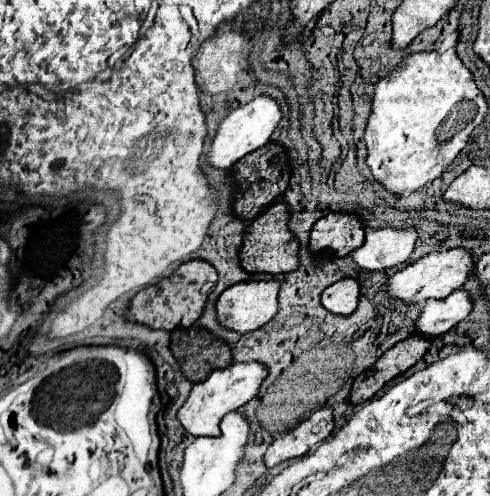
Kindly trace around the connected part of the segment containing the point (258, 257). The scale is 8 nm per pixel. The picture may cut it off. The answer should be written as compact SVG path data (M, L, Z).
M284 199L272 203L266 211L262 211L246 229L244 233L244 243L240 249L240 261L242 267L248 273L288 273L298 269L300 265L300 257L298 257L298 239L296 235L290 231L288 223L290 223L290 211L288 211L288 203Z

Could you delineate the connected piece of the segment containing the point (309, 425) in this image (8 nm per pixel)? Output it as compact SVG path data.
M324 405L304 419L296 429L278 437L266 451L264 463L268 469L280 465L282 461L306 455L314 445L322 443L334 431L334 407Z

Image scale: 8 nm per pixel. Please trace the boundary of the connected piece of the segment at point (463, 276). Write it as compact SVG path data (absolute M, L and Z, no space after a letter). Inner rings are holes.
M452 247L452 249L442 249L424 255L422 259L408 263L402 271L398 271L394 277L388 281L388 293L406 301L406 303L424 303L426 299L442 299L450 295L452 291L460 289L468 277L474 273L474 257L468 249L462 247Z

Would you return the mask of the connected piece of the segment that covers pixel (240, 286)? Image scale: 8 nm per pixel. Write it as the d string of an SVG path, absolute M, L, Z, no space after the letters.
M242 281L228 287L218 303L218 321L238 333L250 333L278 311L280 281Z

